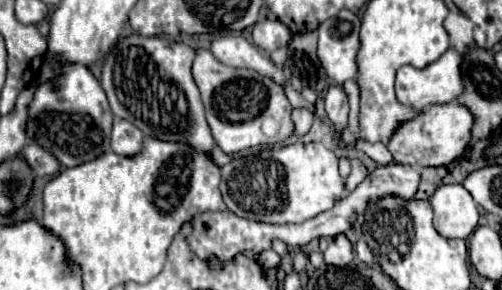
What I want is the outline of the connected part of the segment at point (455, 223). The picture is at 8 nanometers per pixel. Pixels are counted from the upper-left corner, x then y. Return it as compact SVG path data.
M440 185L430 197L434 227L444 237L468 239L478 227L478 205L464 185Z

